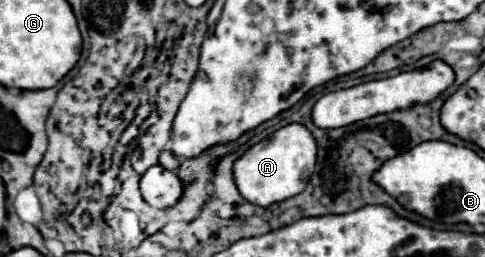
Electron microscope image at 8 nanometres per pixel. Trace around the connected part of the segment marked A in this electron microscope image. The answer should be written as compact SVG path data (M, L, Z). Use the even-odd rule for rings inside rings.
M289 123L267 139L249 147L235 163L233 163L233 177L239 193L253 205L269 207L271 203L285 201L301 193L313 175L317 157L317 143L307 127L299 123Z

